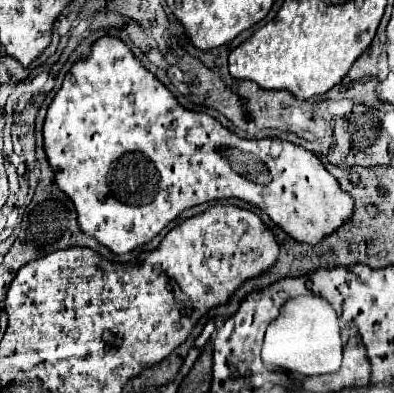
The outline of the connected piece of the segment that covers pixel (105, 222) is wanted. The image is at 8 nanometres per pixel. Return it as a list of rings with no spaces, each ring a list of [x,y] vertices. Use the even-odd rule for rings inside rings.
[[[103,36],[99,38],[87,54],[83,54],[73,66],[71,70],[67,72],[59,92],[55,94],[55,98],[51,100],[49,108],[47,108],[47,116],[45,116],[45,124],[43,124],[43,144],[45,144],[45,154],[47,154],[47,162],[49,166],[53,168],[55,172],[55,184],[61,192],[65,192],[69,196],[69,200],[73,202],[75,206],[75,212],[77,212],[77,222],[79,222],[79,228],[89,234],[91,238],[95,238],[97,242],[101,242],[103,246],[107,246],[111,252],[115,254],[127,254],[131,250],[135,250],[137,246],[143,246],[147,244],[151,238],[155,238],[171,220],[175,220],[179,216],[179,212],[183,212],[185,208],[191,208],[191,206],[197,206],[197,204],[203,204],[203,202],[209,202],[209,200],[221,200],[221,198],[239,198],[243,202],[249,202],[257,208],[261,208],[279,228],[283,228],[291,238],[299,240],[299,242],[307,242],[307,244],[317,244],[323,236],[331,234],[333,230],[337,230],[353,212],[353,200],[349,196],[345,196],[345,192],[339,190],[339,184],[337,180],[325,170],[325,166],[321,164],[321,160],[313,154],[313,152],[307,152],[305,148],[293,144],[293,142],[287,142],[287,140],[245,140],[245,138],[239,138],[235,136],[233,132],[229,132],[225,126],[221,126],[219,120],[215,120],[213,116],[205,114],[205,112],[191,112],[187,108],[183,108],[177,98],[163,86],[163,82],[151,74],[135,56],[133,52],[119,40],[119,38],[113,38],[113,36]],[[223,146],[233,146],[233,148],[239,148],[239,150],[249,150],[251,154],[255,154],[263,164],[265,164],[265,170],[267,170],[267,182],[253,182],[253,180],[247,180],[245,176],[237,174],[231,164],[227,160],[221,158],[221,154],[217,152],[219,148]]]

